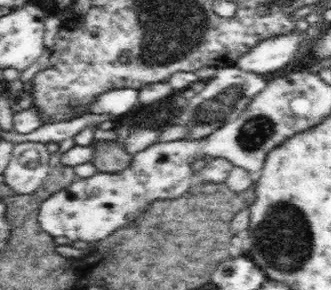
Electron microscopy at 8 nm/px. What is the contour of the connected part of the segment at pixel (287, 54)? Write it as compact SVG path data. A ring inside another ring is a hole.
M290 31L286 34L273 36L259 42L251 52L238 60L238 65L246 71L276 72L288 64L292 64L298 56L298 44L308 40L305 33Z

